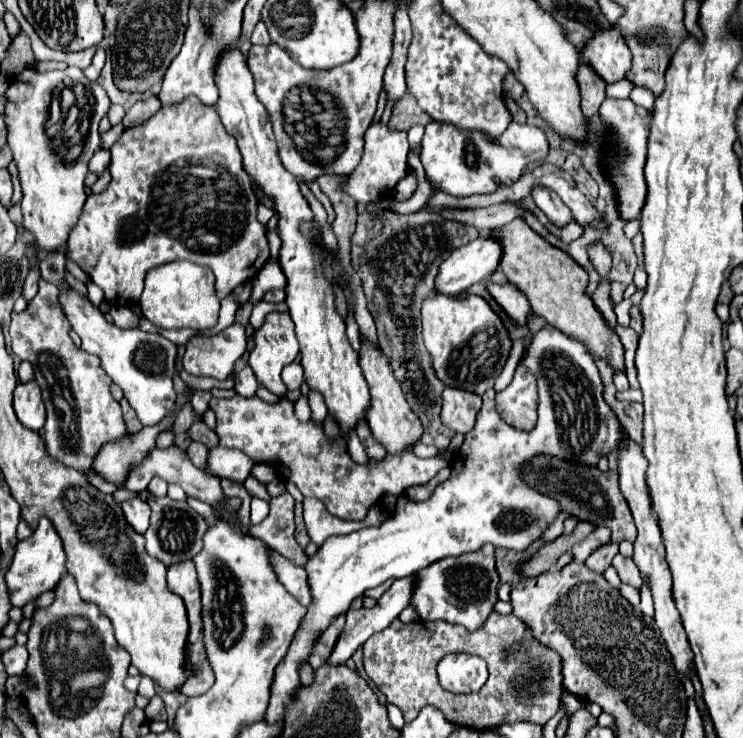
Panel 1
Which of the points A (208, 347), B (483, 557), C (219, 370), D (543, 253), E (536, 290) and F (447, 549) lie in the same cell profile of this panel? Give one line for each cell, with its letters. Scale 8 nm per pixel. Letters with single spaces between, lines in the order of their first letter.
A C
B
D E
F

